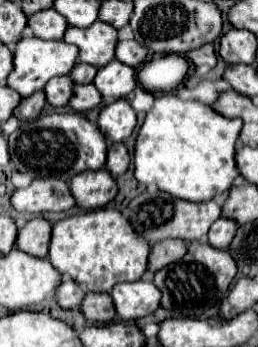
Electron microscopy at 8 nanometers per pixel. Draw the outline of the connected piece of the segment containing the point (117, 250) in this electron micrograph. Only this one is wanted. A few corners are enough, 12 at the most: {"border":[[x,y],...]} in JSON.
{"border":[[114,208],[52,224],[50,264],[86,292],[146,272],[148,242]]}

